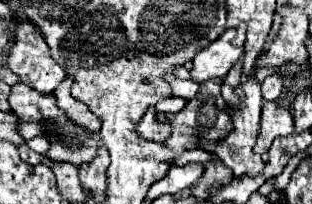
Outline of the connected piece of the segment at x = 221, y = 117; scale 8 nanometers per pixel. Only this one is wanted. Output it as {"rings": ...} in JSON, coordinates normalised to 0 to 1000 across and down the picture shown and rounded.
{"rings":[[[667,387],[660,407],[641,407],[635,466],[596,505],[596,525],[577,554],[503,554],[506,588],[535,588],[548,618],[545,681],[532,711],[564,750],[590,750],[609,721],[635,721],[635,691],[686,691],[705,672],[724,672],[744,623],[744,574],[731,554],[731,505],[705,466],[705,387]]]}

